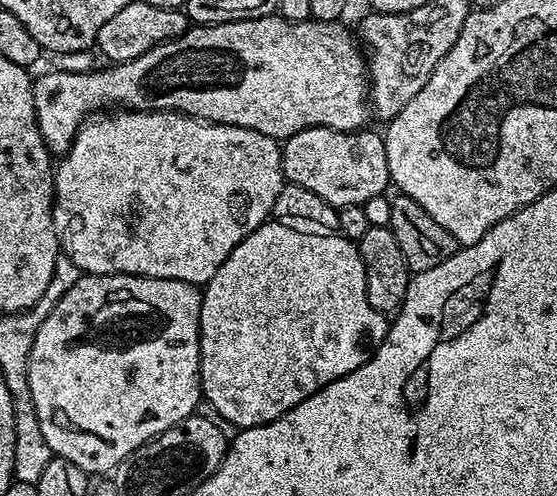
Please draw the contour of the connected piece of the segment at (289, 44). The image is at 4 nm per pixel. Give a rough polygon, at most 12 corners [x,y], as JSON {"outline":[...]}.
{"outline":[[342,21],[192,25],[137,60],[36,77],[62,156],[108,108],[276,140],[362,130]]}

